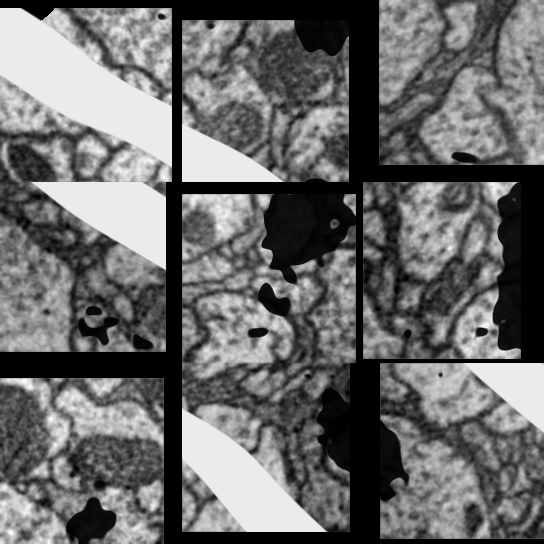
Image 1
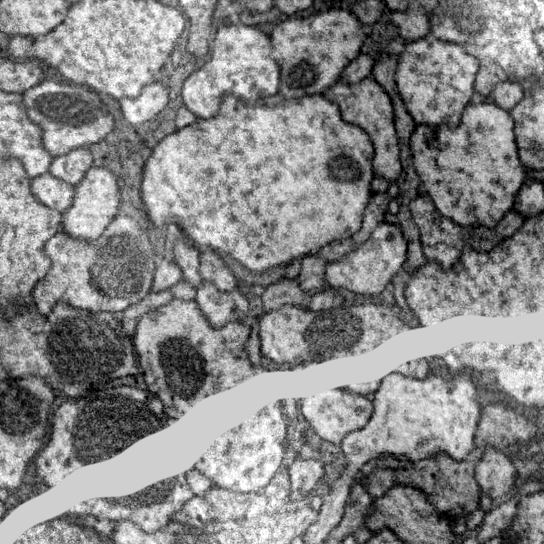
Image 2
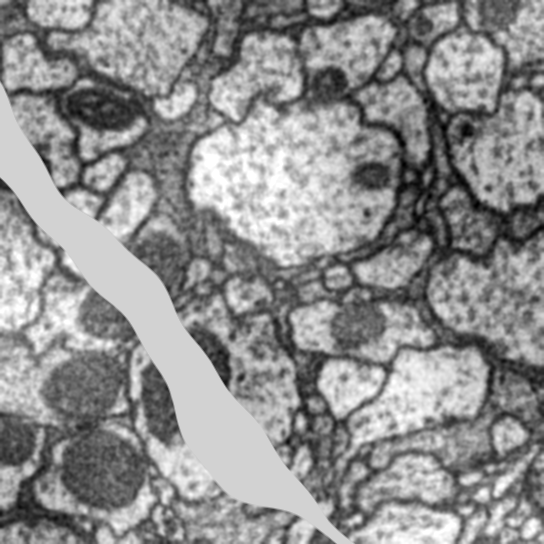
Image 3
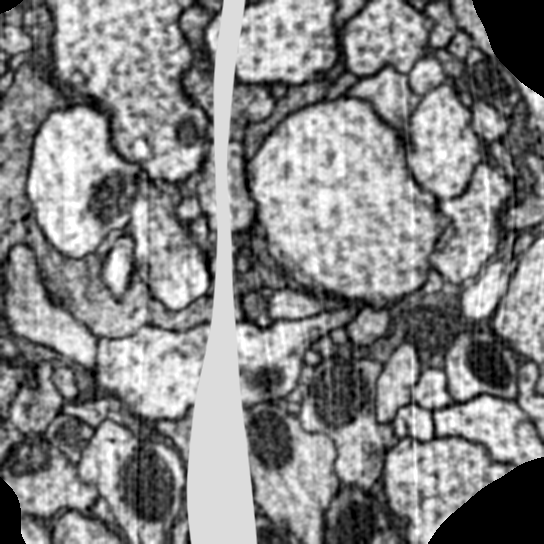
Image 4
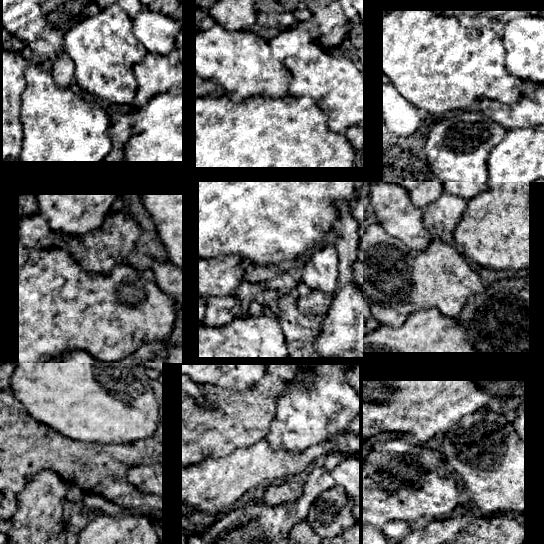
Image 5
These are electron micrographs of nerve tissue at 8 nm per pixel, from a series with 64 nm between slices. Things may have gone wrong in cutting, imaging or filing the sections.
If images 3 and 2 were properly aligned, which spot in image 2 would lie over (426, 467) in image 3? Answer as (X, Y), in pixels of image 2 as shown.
(417, 503)

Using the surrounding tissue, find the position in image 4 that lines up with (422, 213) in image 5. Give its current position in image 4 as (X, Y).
(406, 400)

